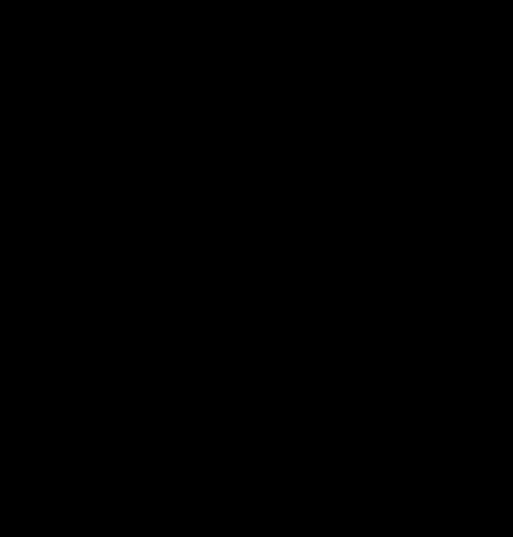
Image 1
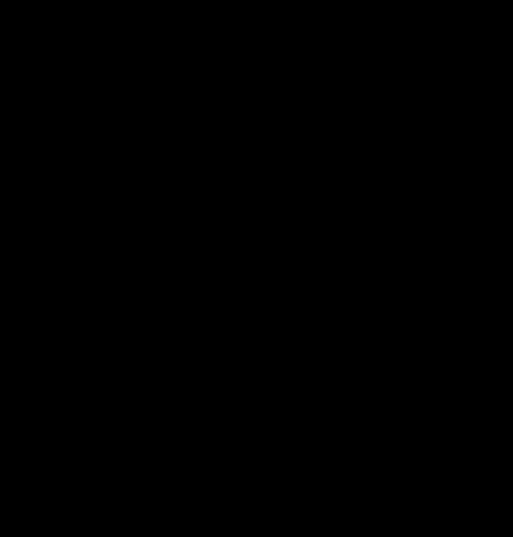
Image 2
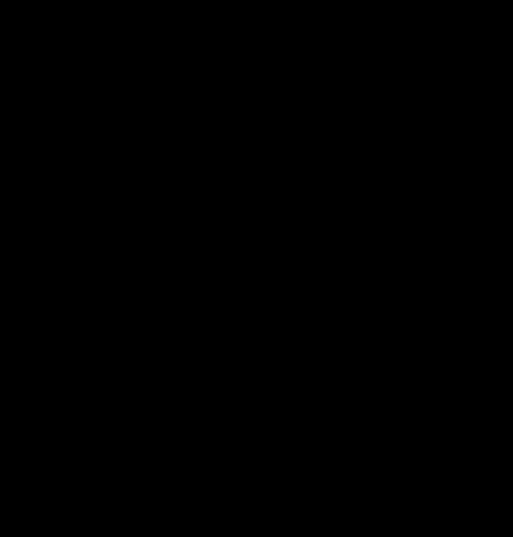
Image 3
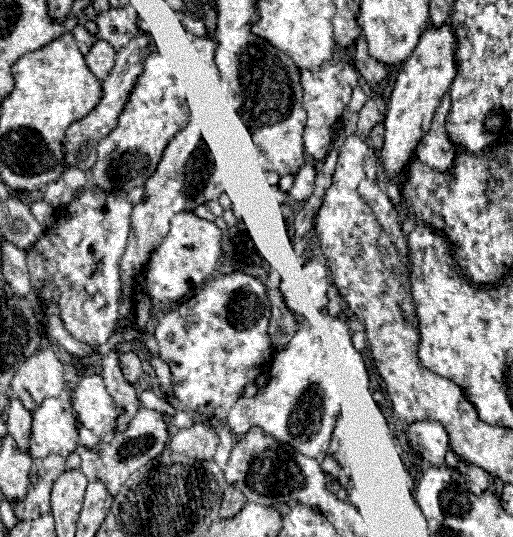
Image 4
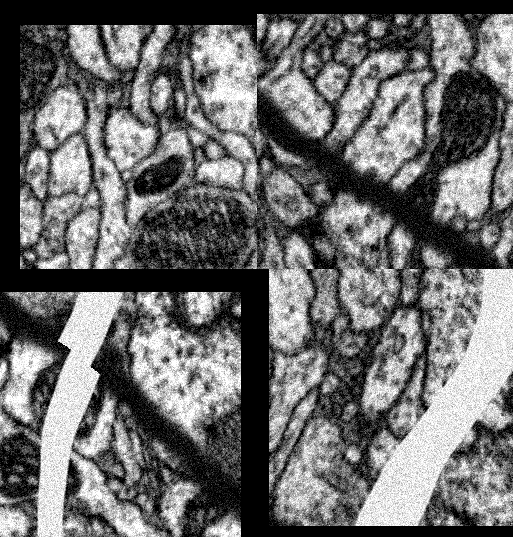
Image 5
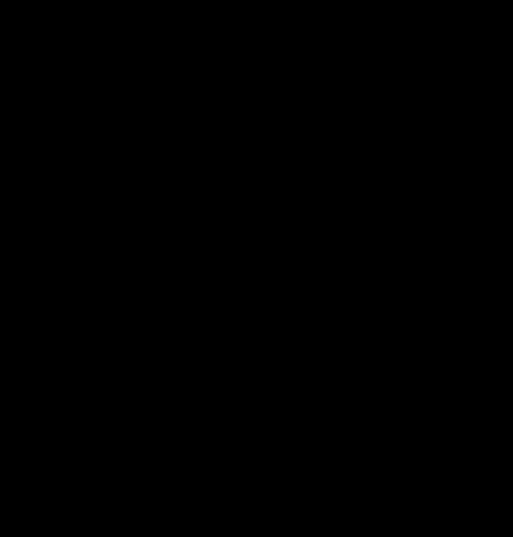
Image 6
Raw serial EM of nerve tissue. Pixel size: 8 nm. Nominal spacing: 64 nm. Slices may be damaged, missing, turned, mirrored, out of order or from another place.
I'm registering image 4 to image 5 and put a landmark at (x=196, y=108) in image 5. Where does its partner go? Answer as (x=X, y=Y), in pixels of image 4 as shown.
(x=166, y=387)

